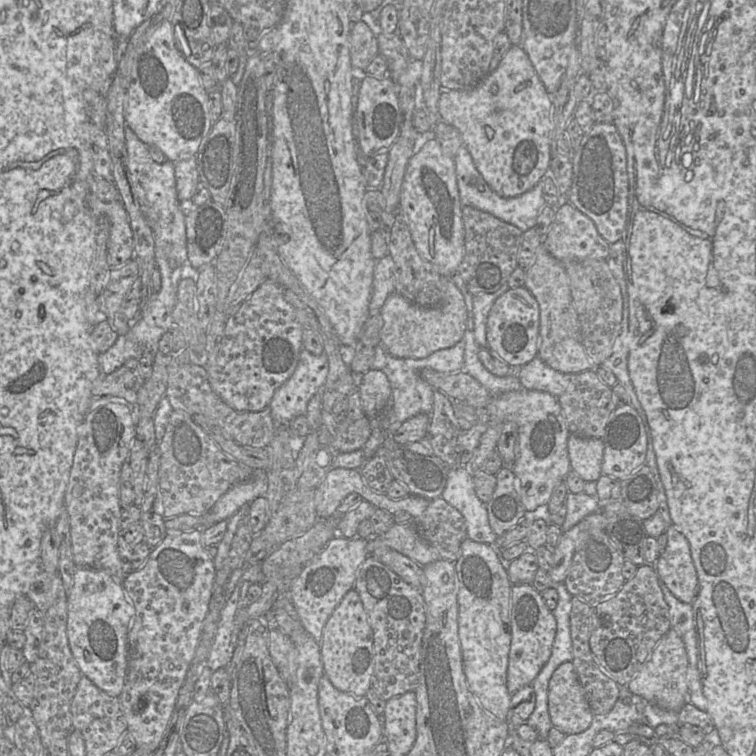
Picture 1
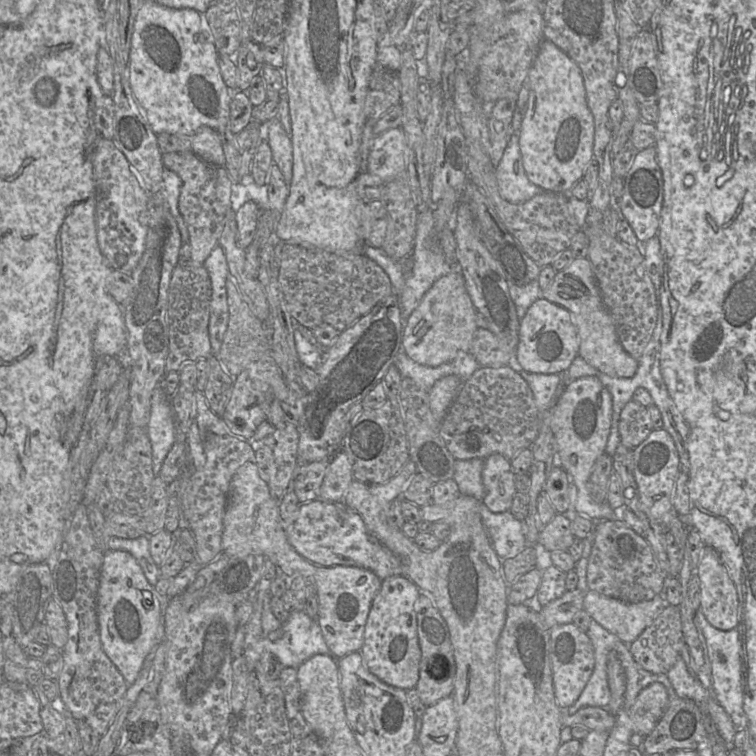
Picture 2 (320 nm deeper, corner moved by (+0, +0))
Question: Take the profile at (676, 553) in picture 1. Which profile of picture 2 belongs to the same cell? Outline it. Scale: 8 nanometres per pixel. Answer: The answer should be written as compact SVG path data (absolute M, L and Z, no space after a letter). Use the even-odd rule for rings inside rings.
M706 545L703 548L696 575L700 584L700 611L708 622L723 631L738 628L742 612L737 589L720 554L713 547Z

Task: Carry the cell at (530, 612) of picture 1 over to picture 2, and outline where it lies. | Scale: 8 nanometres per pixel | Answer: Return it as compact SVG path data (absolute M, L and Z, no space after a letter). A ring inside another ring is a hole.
M574 623L551 627L549 635L555 699L562 709L568 708L577 701L593 673L594 647L587 634Z

